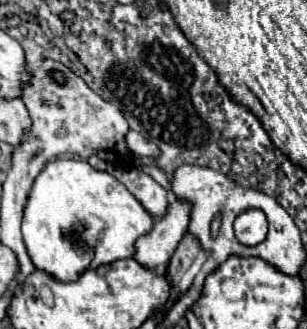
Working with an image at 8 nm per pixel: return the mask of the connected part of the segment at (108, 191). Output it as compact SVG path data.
M54 158L54 160L48 160L48 164L46 164L46 166L40 170L40 174L34 178L34 184L32 184L32 188L30 188L30 194L28 194L28 200L26 200L26 206L24 206L22 236L24 236L26 250L28 250L32 262L34 262L34 266L36 266L38 270L44 270L44 272L52 274L52 276L56 276L58 280L72 282L72 280L78 278L78 274L82 274L82 272L88 270L88 268L98 268L98 266L102 266L102 264L112 264L112 262L116 262L116 260L120 260L120 258L132 258L132 254L134 254L134 242L136 242L142 234L148 234L148 232L152 230L152 226L154 226L154 218L152 218L152 216L144 210L144 206L126 190L126 186L124 186L120 180L116 180L112 174L102 172L102 170L96 170L96 168L92 168L86 160L80 160L80 158L72 158L72 160L68 160L68 158Z

